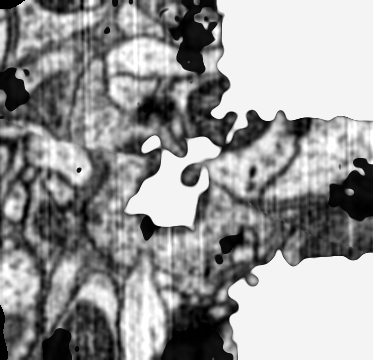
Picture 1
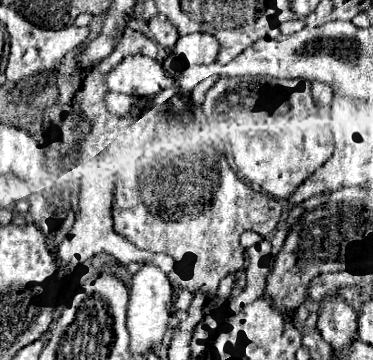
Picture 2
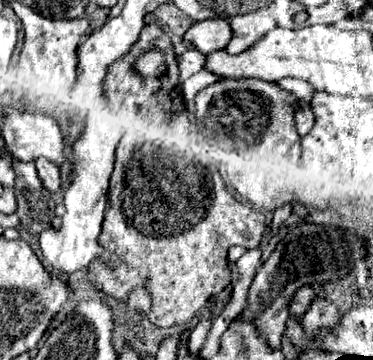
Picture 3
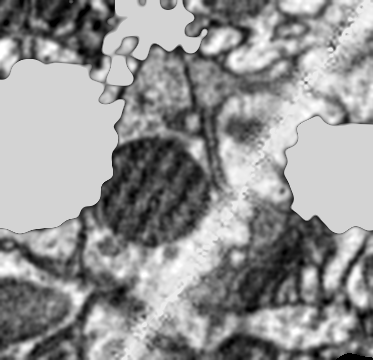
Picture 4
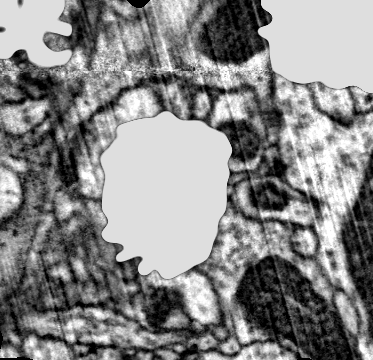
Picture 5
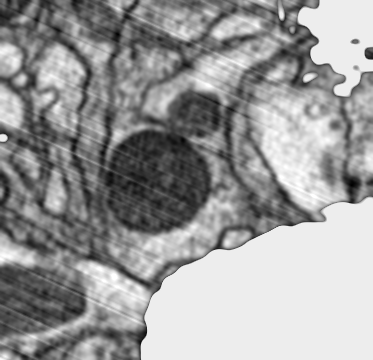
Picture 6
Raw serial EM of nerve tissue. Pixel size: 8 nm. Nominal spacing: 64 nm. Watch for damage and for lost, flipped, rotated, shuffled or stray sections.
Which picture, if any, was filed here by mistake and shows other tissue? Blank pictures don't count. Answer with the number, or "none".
5

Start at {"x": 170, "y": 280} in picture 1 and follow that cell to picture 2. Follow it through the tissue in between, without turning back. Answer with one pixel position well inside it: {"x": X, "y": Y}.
{"x": 92, "y": 233}

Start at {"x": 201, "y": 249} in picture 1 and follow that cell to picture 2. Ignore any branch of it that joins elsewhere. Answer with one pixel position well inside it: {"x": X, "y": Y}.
{"x": 175, "y": 195}

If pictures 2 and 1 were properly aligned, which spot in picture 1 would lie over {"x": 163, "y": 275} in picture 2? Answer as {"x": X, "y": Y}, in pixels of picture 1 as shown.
{"x": 157, "y": 292}

